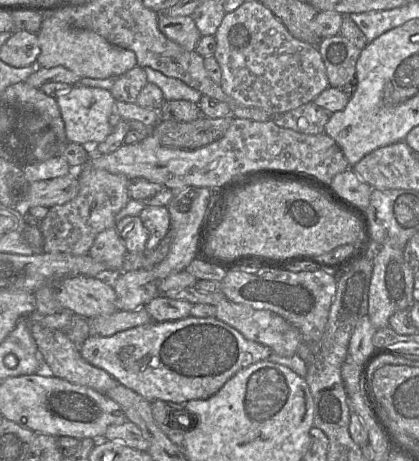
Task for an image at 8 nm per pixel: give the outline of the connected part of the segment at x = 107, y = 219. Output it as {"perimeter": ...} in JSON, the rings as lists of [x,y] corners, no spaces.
{"perimeter":[[[90,159],[81,169],[77,169],[77,173],[77,197],[66,204],[49,208],[47,216],[41,222],[43,252],[89,254],[96,236],[103,230],[116,226],[116,215],[130,200],[128,177],[95,169],[90,165]]]}

